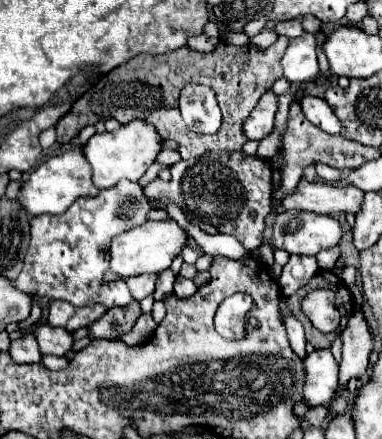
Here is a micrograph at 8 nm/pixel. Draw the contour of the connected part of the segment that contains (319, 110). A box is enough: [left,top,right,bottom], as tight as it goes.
[301,96,343,134]

